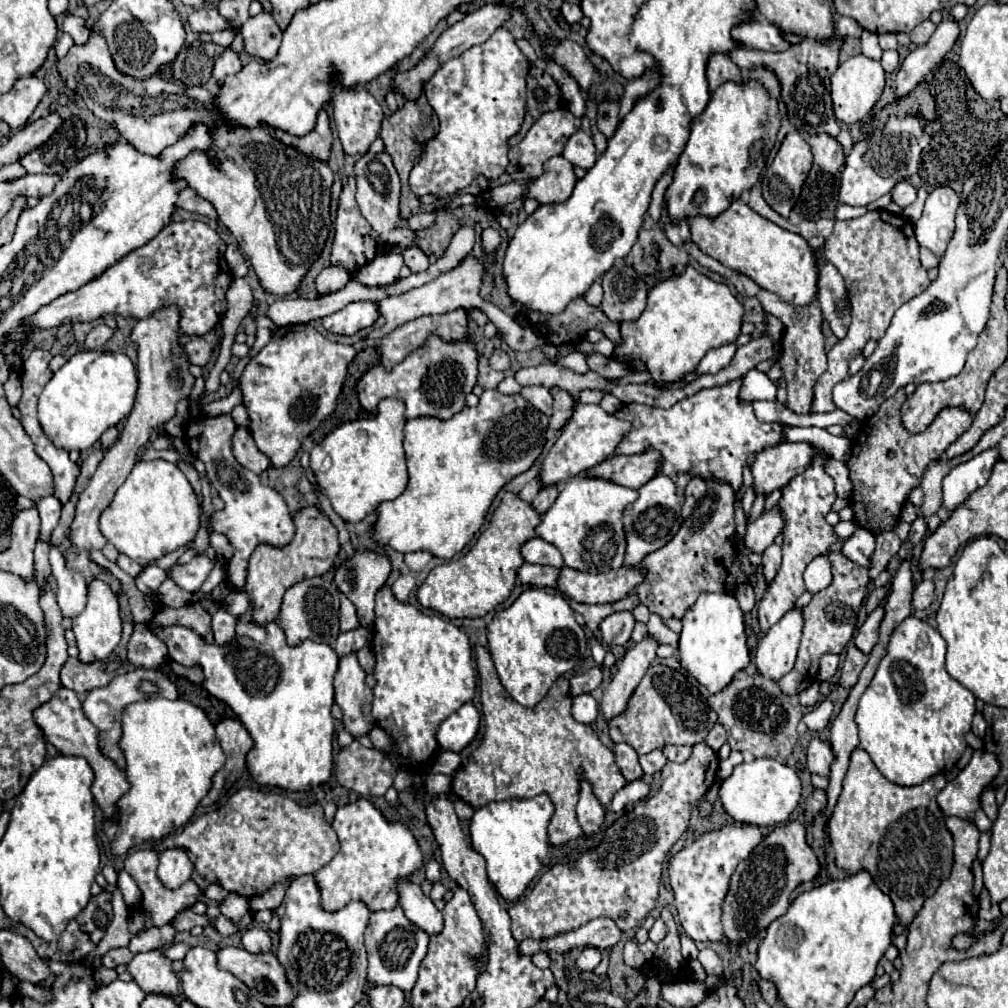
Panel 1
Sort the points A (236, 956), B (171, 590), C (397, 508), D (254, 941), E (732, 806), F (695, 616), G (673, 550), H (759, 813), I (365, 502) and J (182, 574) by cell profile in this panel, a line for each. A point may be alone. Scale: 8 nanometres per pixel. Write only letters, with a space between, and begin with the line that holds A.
A
B
C
D
E H
F
G
I
J

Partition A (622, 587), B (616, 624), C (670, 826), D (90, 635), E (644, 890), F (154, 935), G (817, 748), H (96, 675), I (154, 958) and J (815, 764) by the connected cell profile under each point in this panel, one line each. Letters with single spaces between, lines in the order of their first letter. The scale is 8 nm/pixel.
A
B
C E
D
F
G J
H
I

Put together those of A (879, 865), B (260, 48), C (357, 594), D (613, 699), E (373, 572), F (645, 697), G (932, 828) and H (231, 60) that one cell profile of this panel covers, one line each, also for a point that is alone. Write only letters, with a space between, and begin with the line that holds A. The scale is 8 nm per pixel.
A G
B
C E
D
F
H

